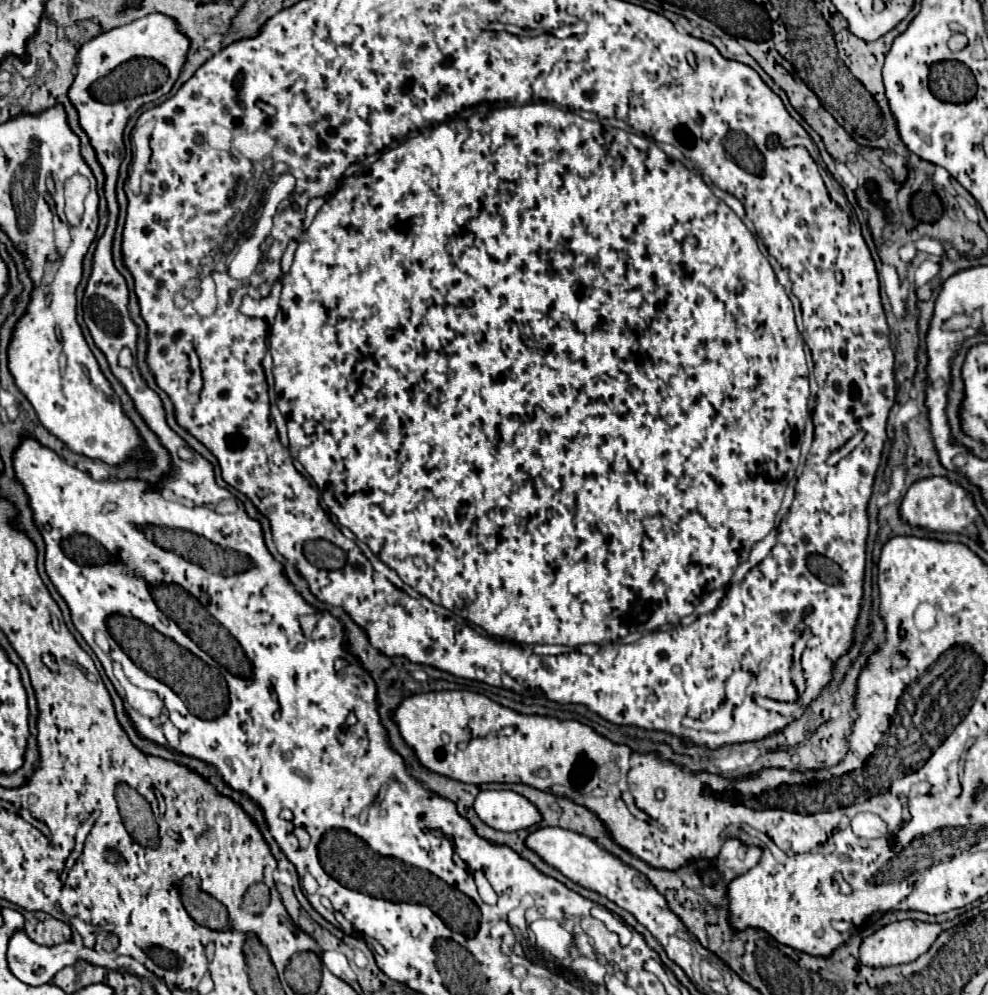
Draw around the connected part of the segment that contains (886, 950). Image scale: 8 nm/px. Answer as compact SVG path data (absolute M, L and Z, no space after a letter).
M911 919L889 923L885 927L877 929L873 935L863 939L863 943L859 947L859 959L867 967L887 967L887 965L911 963L933 945L933 941L937 939L937 935L941 931L945 931L953 925L955 925L955 921L945 921L939 925L939 923L923 923L923 921L911 921Z

